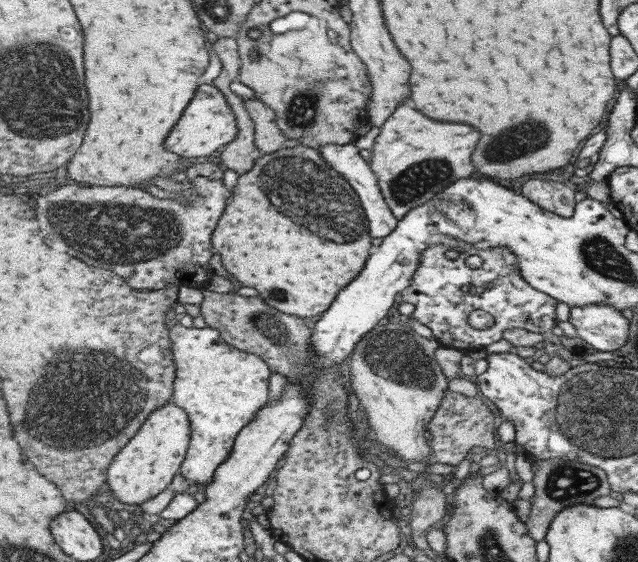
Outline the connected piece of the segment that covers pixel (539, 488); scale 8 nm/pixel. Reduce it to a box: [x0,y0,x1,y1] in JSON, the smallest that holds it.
[524,459,610,542]

